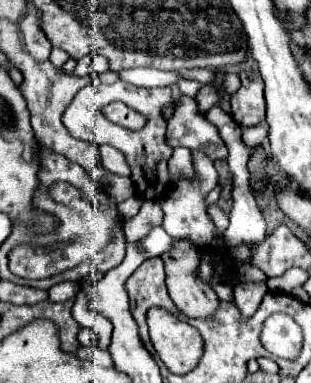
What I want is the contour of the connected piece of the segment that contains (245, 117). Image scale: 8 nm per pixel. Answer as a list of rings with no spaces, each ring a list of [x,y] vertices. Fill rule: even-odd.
[[[241,72],[241,88],[231,96],[231,114],[241,126],[257,126],[265,120],[263,82],[255,72]]]

